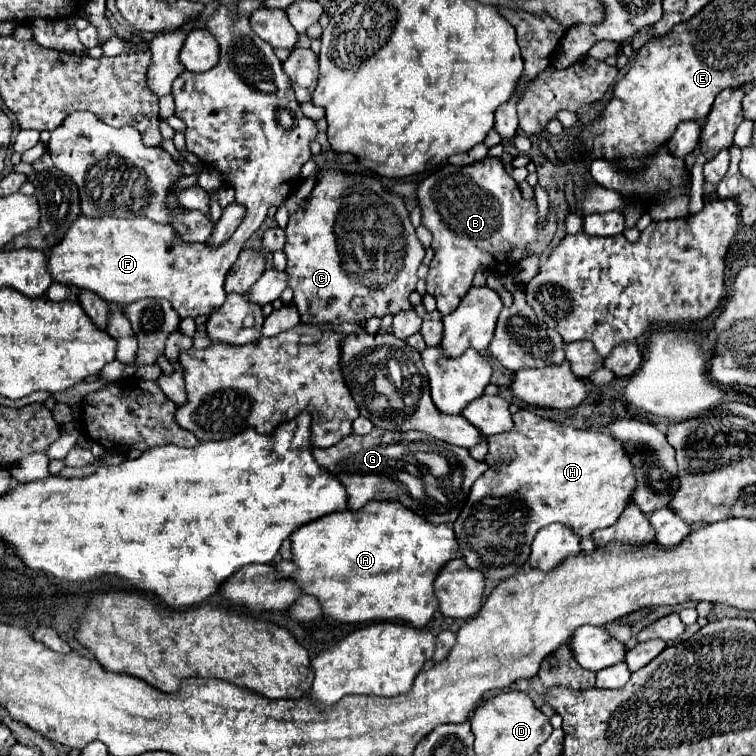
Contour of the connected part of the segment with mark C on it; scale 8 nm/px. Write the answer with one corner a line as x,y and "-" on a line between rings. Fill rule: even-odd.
324,170
324,172
322,172
322,174
320,174
320,178
318,178
318,184
316,184
316,186
314,186
314,190
312,190
312,194
310,194
310,198
308,198
308,200
306,200
306,202
304,202
304,206
302,206
302,208
300,208
300,210
298,210
298,212
296,212
296,214
292,214
292,216
290,216
290,220
288,220
288,226
286,226
286,246
284,246
284,254
286,254
286,258
288,258
288,266
286,266
286,274
288,274
288,278
290,278
290,280
288,280
288,286
290,286
290,288
292,288
292,290
294,290
294,306
296,306
296,308
298,308
298,312
300,312
300,320
302,320
302,322
306,322
306,324
340,324
340,322
350,322
350,324
360,324
360,326
362,326
362,324
364,324
364,322
366,322
366,320
370,320
370,318
372,318
372,316
378,316
378,318
382,318
382,316
386,316
386,314
392,314
392,316
394,316
394,314
396,314
396,312
402,312
402,310
408,310
408,308
412,308
412,304
410,304
410,300
408,300
408,296
410,296
410,294
412,294
412,292
414,292
414,290
416,290
416,282
418,282
418,276
416,276
416,272
418,272
418,266
420,266
420,264
422,264
422,258
424,258
424,246
422,246
422,244
420,244
420,240
418,240
418,238
416,238
416,232
414,232
414,226
412,226
412,224
410,224
410,218
408,218
408,210
406,210
406,206
404,206
404,202
402,202
402,198
400,198
400,196
398,196
398,194
392,194
392,196
390,196
390,194
388,194
388,192
386,192
386,190
384,190
384,188
382,188
382,186
380,186
380,182
378,182
378,180
376,180
376,178
370,178
370,176
364,176
364,178
358,178
358,176
348,176
348,174
338,174
338,172
334,172
334,170
-
352,232
356,232
356,234
358,234
358,236
360,236
360,244
362,244
362,250
356,250
356,242
350,242
350,234
352,234

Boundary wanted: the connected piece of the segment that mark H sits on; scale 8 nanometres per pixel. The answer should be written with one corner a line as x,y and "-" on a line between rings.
518,410
512,418
514,426
510,432
486,438
490,444
486,454
490,470
486,470
474,482
468,502
452,526
464,562
474,570
484,572
484,576
490,580
510,578
528,560
530,544
536,532
552,522
570,526
580,538
594,534
594,530
612,526
630,502
632,490
636,488
632,462
628,460
628,454
622,450
620,442
612,436
542,420
530,410

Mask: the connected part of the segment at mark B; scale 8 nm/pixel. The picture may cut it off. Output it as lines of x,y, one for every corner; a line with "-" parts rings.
484,158
470,166
444,166
440,172
430,174
424,182
418,186
418,204
422,208
422,224
432,232
432,250
434,258
430,262
428,270
428,294
436,298
438,312
442,316
456,310
464,294
470,290
474,274
478,268
490,270
490,274
504,274
516,268
524,258
528,256
542,256
544,250
550,246
556,228
558,218
556,210
548,208
548,214
544,218
544,224
538,224
538,206
534,200
526,200
518,188
518,184
510,178
510,174
504,170
500,158

